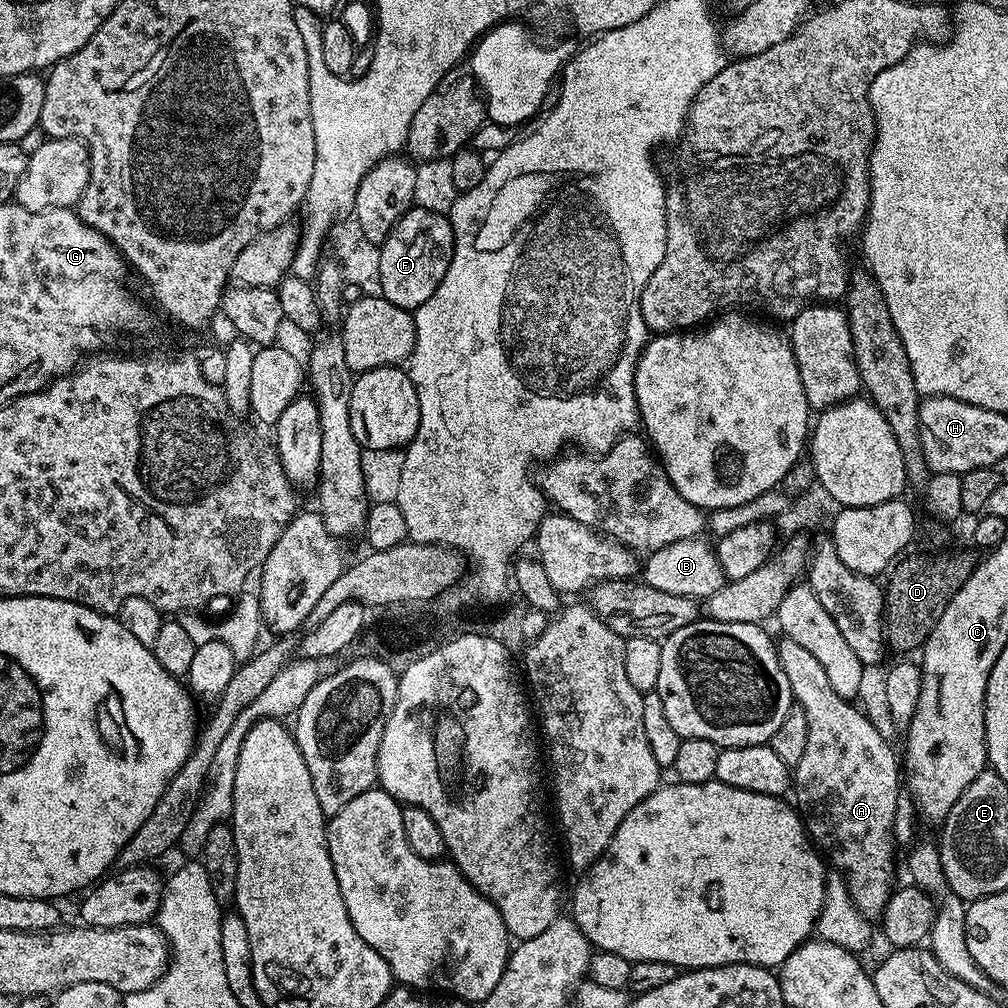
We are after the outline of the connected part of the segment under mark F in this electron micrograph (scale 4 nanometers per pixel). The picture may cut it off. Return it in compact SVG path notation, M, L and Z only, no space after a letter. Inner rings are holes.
M413 206L390 230L384 243L379 245L379 250L381 254L381 296L394 302L394 306L414 310L422 306L422 302L428 301L430 294L434 294L434 290L438 290L450 266L450 258L454 250L454 230L451 219L445 213Z

